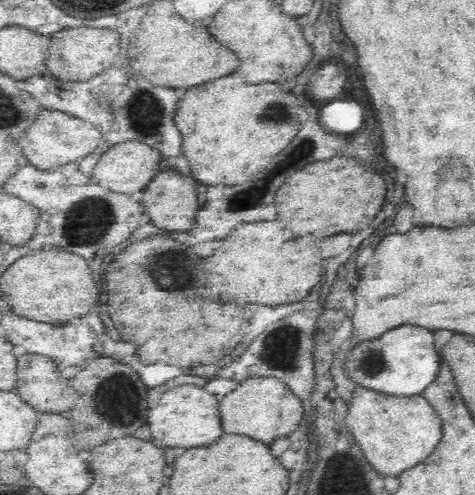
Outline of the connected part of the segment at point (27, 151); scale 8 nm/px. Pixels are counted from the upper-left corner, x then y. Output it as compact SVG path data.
M40 108L34 124L30 124L21 136L22 138L17 143L22 154L28 159L29 164L40 170L48 170L68 165L69 162L79 161L92 154L103 140L101 132L92 123L59 110L44 108Z

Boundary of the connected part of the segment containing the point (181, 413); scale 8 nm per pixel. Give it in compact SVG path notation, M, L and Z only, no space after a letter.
M184 384L176 386L170 392L162 394L162 400L156 408L150 410L148 426L154 438L156 446L182 446L182 448L198 448L208 446L216 442L224 430L222 430L222 418L218 412L218 398L214 394L208 394L200 386Z

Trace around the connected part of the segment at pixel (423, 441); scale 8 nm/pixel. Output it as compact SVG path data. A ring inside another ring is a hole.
M360 385L353 389L344 424L364 452L366 460L383 478L398 476L400 472L426 460L442 438L442 422L438 422L435 409L421 394L388 397Z

